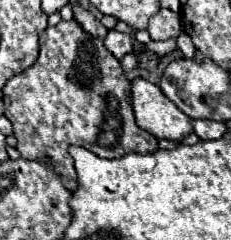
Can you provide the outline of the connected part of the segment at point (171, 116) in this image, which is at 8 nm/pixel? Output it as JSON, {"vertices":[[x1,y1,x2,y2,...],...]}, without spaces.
{"vertices":[[135,78,131,82,131,104,139,128,153,134,157,140,167,138,181,142,193,132,191,118,175,108,157,84,145,78]]}

